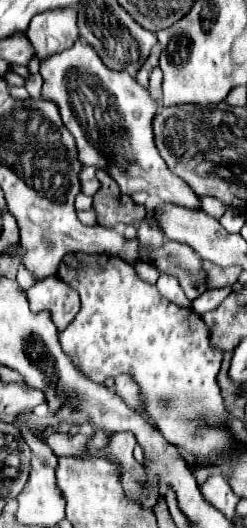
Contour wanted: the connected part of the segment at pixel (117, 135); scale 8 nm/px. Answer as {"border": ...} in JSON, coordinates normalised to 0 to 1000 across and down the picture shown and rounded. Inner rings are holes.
{"border":[[[328,74],[271,97],[166,116],[158,138],[174,146],[166,188],[206,188],[239,199],[255,237],[304,259],[312,294],[344,316],[377,313],[393,320],[433,320],[506,369],[587,362],[660,384],[814,396],[814,377],[660,309],[619,271],[636,191],[547,153],[547,146],[425,127],[401,104],[385,104],[385,93]]]}

